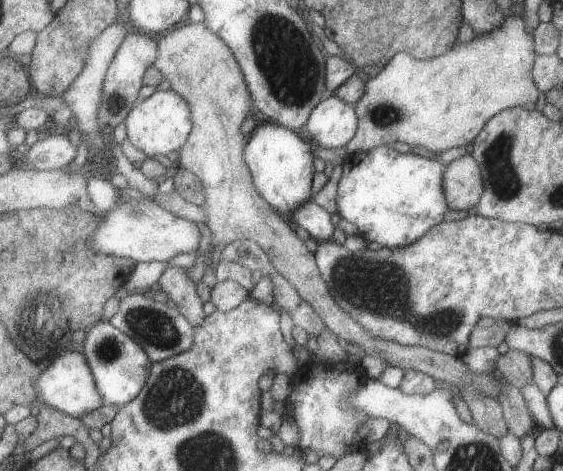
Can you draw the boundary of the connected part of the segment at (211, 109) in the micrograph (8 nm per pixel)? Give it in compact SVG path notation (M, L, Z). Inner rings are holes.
M202 21L172 29L166 36L157 39L156 60L153 66L162 74L162 78L169 82L170 90L184 98L190 110L191 130L186 142L179 149L176 164L192 173L200 182L205 199L198 208L206 218L204 225L210 230L207 253L197 257L192 268L184 268L184 274L188 274L194 286L201 281L204 271L213 262L211 254L216 245L242 239L254 241L266 254L276 272L316 312L337 340L354 344L365 354L378 354L386 360L389 367L400 368L403 372L418 370L435 381L450 384L457 391L476 388L478 392L497 400L502 384L498 384L500 380L496 380L494 374L472 372L459 357L423 347L400 346L396 342L376 338L368 334L368 330L358 326L346 312L340 310L340 306L330 296L328 286L318 274L313 254L303 245L294 230L286 225L286 220L276 214L254 188L244 161L247 135L240 131L242 121L250 116L251 98L232 52L216 34L205 28Z

